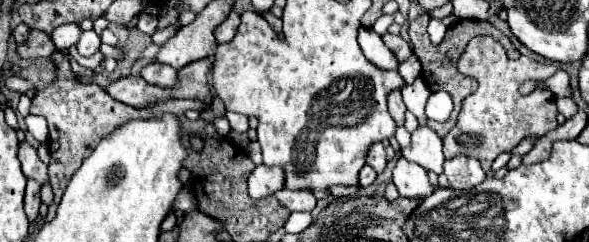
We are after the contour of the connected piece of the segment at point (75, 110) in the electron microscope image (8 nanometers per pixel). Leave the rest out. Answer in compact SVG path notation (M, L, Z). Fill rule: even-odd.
M53 54L53 60L59 70L59 80L49 86L47 90L35 94L31 102L31 114L43 116L49 124L49 152L51 152L51 162L49 162L49 180L53 186L54 199L48 207L45 222L50 222L56 216L56 208L59 200L73 176L73 172L81 166L81 162L87 158L87 154L93 152L93 148L101 142L103 136L111 134L119 124L125 124L133 118L151 118L153 114L147 108L131 108L121 102L115 102L111 96L107 96L107 90L97 86L95 82L83 84L73 78L69 58L65 54Z

